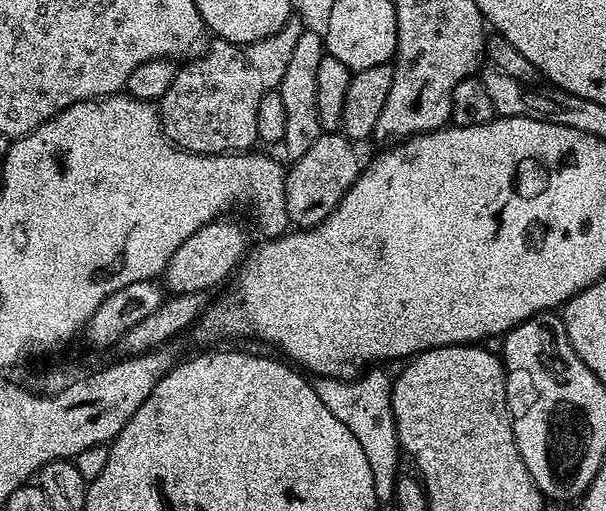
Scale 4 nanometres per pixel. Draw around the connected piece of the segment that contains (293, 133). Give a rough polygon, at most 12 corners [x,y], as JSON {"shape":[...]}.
{"shape":[[304,30],[286,61],[282,150],[295,161],[322,134],[323,38]]}

